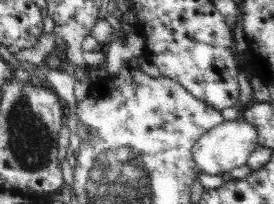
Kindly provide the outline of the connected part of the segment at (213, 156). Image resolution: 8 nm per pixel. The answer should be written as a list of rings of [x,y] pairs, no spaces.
[[[240,116],[234,120],[224,120],[203,134],[192,146],[193,158],[201,173],[222,176],[225,172],[246,165],[258,145],[256,127]]]

